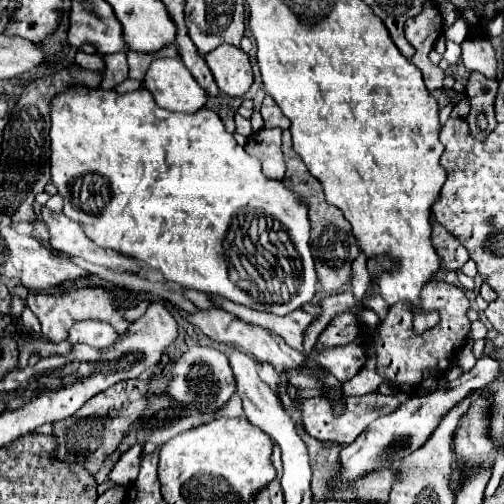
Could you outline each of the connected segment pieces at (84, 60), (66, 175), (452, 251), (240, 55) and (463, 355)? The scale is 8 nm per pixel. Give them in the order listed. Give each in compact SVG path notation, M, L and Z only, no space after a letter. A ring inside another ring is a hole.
M77 51L75 55L75 63L88 70L104 73L105 63L98 55L86 54L82 51Z
M70 84L64 88L64 92L54 96L50 104L50 118L52 182L58 188L58 194L64 198L62 212L70 220L78 222L94 244L134 256L138 262L160 270L168 282L174 282L180 288L218 294L250 308L270 308L274 314L288 314L314 298L316 272L308 244L310 224L302 200L294 196L282 182L270 180L262 174L258 160L248 156L246 150L236 144L234 136L226 132L220 116L214 110L200 108L194 114L170 112L160 108L146 88L120 94L114 88L102 90L88 88L84 84ZM246 208L262 210L280 220L282 228L286 228L302 260L302 276L298 276L298 292L294 294L300 294L302 288L310 288L304 292L306 296L286 296L286 300L278 300L274 304L258 304L250 292L242 292L242 288L230 282L222 240L230 220Z
M432 220L432 240L438 242L438 258L440 258L440 270L432 276L438 278L440 272L454 272L460 270L464 262L468 262L468 252L464 246L436 220Z
M222 44L204 56L218 88L228 96L244 96L254 82L248 54L240 48Z
M468 338L466 346L464 346L462 352L458 354L458 366L462 368L462 374L464 374L464 372L470 372L470 368L476 364L476 358L474 358L474 354L472 354L472 344L474 344L474 340Z

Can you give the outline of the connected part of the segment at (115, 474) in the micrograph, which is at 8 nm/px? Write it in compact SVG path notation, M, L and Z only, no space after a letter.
M136 444L130 450L126 450L120 460L114 464L112 472L110 472L110 480L118 482L122 486L130 486L134 484L136 476L138 476L138 468L140 468L140 456L142 456L142 446Z

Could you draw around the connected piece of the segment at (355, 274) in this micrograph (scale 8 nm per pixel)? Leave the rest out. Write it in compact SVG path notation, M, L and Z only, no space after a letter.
M359 249L358 257L352 262L352 291L358 300L363 300L371 287L371 278L366 266L367 258Z

